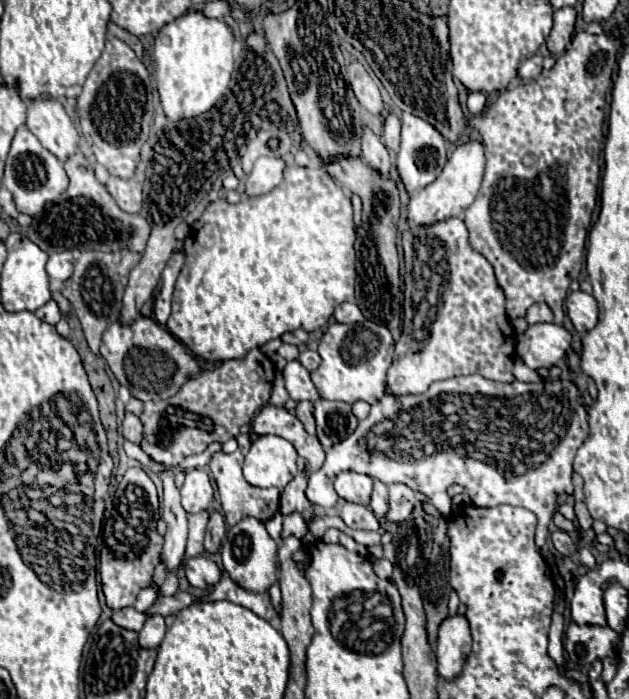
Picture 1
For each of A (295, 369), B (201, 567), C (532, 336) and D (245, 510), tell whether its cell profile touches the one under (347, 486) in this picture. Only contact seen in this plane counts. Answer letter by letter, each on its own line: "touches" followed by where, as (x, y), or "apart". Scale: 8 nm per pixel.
A: apart
B: apart
C: apart
D: apart

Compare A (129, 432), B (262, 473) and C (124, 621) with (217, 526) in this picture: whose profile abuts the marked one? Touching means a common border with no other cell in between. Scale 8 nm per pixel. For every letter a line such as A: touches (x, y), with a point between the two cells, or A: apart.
A: apart
B: apart
C: apart

